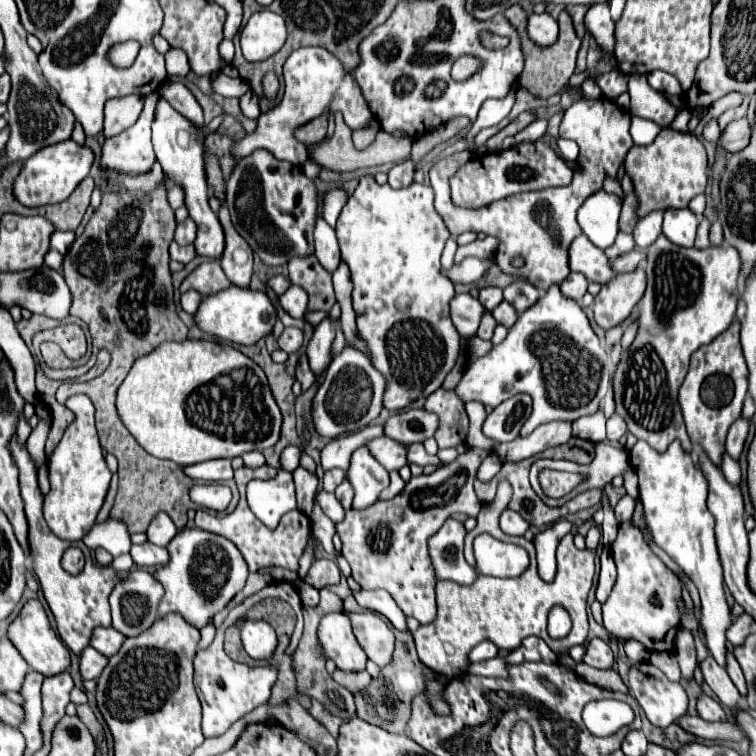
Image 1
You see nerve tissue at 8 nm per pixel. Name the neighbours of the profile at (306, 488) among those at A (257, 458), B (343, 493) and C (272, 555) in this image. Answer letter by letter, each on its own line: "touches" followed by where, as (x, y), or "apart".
A: apart
B: apart
C: touches (302, 512)

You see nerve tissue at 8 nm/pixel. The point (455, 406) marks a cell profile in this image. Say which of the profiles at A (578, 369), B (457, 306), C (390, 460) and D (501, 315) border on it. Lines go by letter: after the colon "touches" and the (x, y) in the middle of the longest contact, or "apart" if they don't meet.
A: touches (458, 396)
B: apart
C: apart
D: apart

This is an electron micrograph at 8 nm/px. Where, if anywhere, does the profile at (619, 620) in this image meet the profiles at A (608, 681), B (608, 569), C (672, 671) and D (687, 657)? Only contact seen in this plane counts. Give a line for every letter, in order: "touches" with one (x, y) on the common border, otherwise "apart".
A: apart
B: touches (616, 575)
C: touches (661, 652)
D: touches (675, 636)

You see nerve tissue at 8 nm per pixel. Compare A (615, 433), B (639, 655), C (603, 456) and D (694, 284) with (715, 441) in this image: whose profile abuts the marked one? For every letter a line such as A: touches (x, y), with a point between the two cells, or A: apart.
A: apart
B: apart
C: apart
D: touches (683, 381)

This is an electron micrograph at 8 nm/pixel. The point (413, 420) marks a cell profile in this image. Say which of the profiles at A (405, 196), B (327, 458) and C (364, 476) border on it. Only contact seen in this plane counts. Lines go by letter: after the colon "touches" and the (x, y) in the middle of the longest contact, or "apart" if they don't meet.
A: touches (399, 411)
B: touches (383, 428)
C: apart

